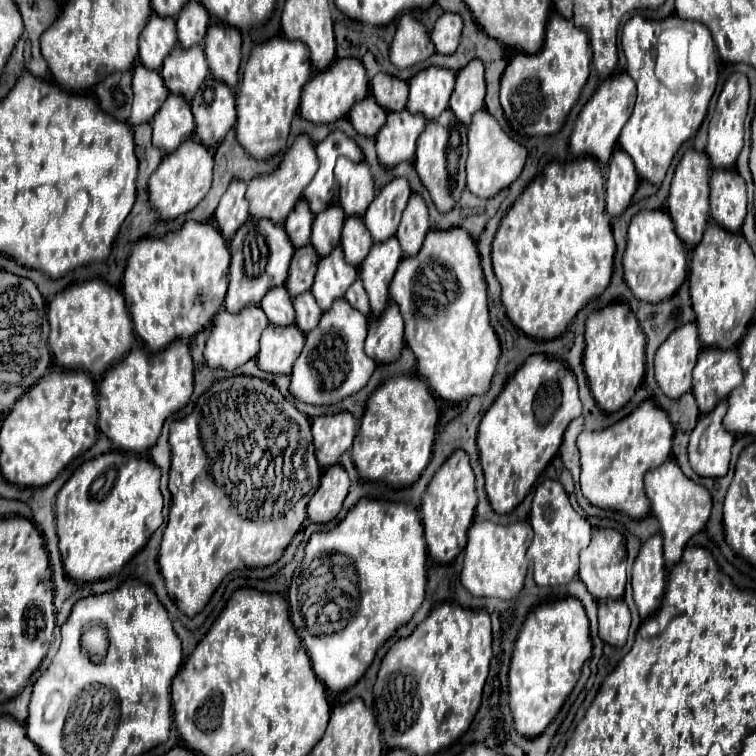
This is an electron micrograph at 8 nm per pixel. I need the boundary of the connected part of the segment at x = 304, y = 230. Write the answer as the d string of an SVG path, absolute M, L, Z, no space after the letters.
M300 200L294 210L284 220L284 230L292 242L294 248L300 248L304 244L310 244L310 232L312 232L312 212L308 208L306 200Z

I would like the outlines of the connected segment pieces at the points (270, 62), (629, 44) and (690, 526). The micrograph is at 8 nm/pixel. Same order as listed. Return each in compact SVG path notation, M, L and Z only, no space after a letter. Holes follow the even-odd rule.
M276 36L254 46L242 74L242 84L236 92L236 138L248 156L254 156L254 160L270 160L286 146L292 118L300 106L302 88L312 74L314 68L308 46L298 40L292 42Z
M632 16L624 28L622 28L622 50L626 54L628 60L628 74L630 78L636 82L638 88L638 96L636 96L636 106L634 112L628 120L628 124L624 126L624 130L620 132L618 144L624 152L630 154L636 172L642 180L648 180L650 184L662 184L666 170L672 164L672 158L676 156L678 148L692 136L696 136L702 120L706 118L706 110L710 104L710 98L714 94L716 88L716 80L718 80L718 60L714 50L710 50L710 32L704 24L700 22L686 22L680 20L678 16L670 16L668 20L662 22L654 22L654 20L646 20L642 16ZM672 26L688 26L692 28L696 34L702 34L702 42L704 42L704 62L700 66L696 66L696 82L692 86L684 86L682 90L670 90L668 86L664 86L656 72L654 72L654 62L656 62L656 40L658 36Z
M672 458L666 460L662 466L650 470L644 476L644 486L646 486L646 494L650 498L650 504L652 504L652 514L660 522L660 534L664 538L666 564L668 566L678 564L688 540L694 534L698 534L708 522L708 516L710 516L710 510L712 510L710 492L704 486L686 478L682 474L680 466Z

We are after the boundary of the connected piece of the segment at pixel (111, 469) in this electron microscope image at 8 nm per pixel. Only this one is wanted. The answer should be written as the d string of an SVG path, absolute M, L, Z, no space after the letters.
M108 452L84 462L72 478L62 486L56 498L56 520L60 554L64 568L72 580L96 582L122 570L122 566L148 542L148 538L162 526L162 494L160 494L160 468L148 458L132 452Z

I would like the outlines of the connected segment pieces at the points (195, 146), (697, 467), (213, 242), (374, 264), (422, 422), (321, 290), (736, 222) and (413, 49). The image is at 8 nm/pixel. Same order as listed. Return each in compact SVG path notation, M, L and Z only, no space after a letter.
M196 138L186 140L174 154L166 154L148 182L148 198L158 214L158 220L174 220L196 208L212 186L212 166L212 152Z
M720 402L710 414L702 416L690 434L688 456L690 466L700 476L722 478L728 472L730 448L734 436L724 430L722 418L726 412L726 402Z
M188 220L180 232L170 232L162 240L144 238L134 244L124 272L122 294L126 298L128 312L134 322L134 330L146 342L148 350L158 352L160 348L166 348L170 342L192 338L194 334L198 334L200 330L212 324L212 318L224 304L224 296L228 288L230 252L228 246L224 244L226 240L212 224L202 224L194 220Z
M392 236L386 242L378 242L372 246L372 252L360 266L360 278L364 282L364 290L368 292L372 314L380 316L388 306L388 284L402 260L402 248L398 240Z
M394 376L380 384L368 398L360 432L352 446L352 460L360 478L408 488L430 462L436 422L438 404L422 378Z
M334 248L334 252L326 258L320 258L316 280L312 284L312 296L326 312L334 300L344 298L348 286L358 278L358 270L344 260L342 248Z
M736 170L712 172L710 214L728 232L740 232L746 218L746 184Z
M404 14L398 22L396 36L390 44L390 62L402 70L418 62L424 62L432 54L434 46L424 24L414 20L410 14Z

